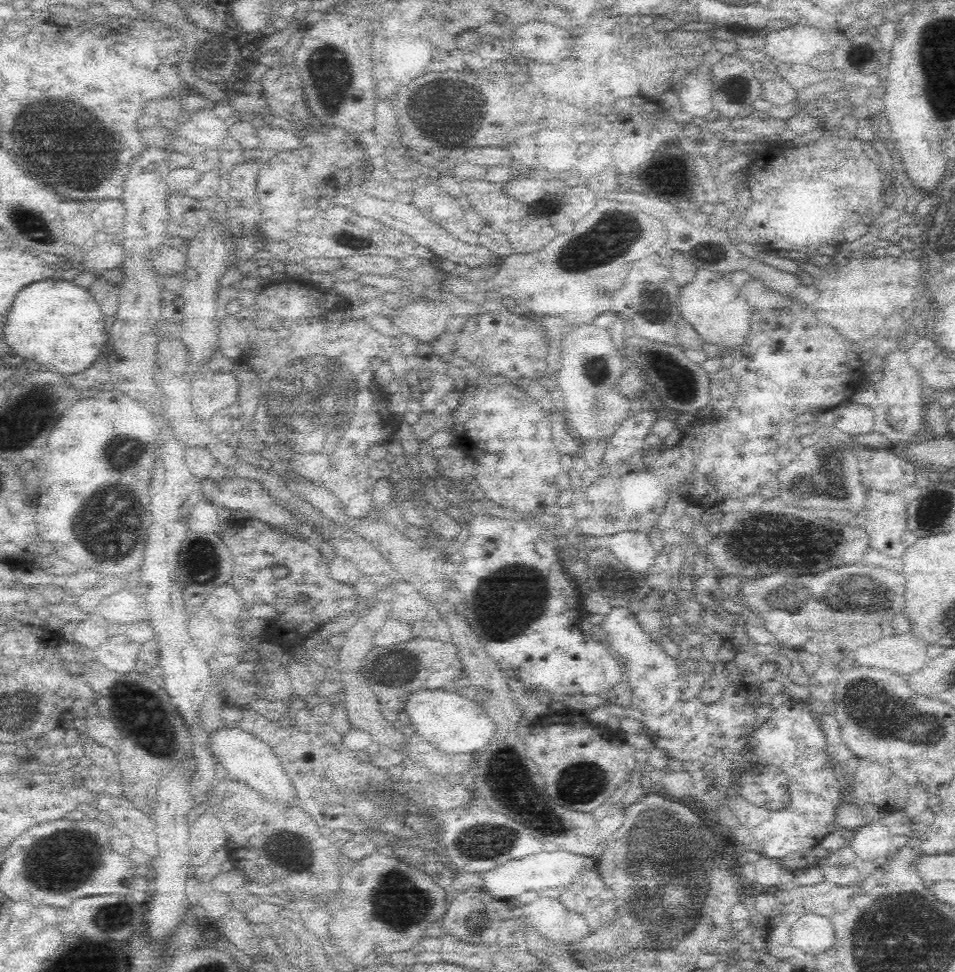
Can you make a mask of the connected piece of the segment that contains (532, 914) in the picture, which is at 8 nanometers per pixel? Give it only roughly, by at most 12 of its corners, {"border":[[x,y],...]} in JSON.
{"border":[[556,898],[524,904],[528,924],[572,942],[588,928]]}

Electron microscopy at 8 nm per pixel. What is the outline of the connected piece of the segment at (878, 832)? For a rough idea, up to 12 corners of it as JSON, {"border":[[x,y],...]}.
{"border":[[870,822],[847,843],[860,859],[888,856],[897,840]]}

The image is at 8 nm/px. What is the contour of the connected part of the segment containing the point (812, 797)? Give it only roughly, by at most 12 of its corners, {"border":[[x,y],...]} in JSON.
{"border":[[786,702],[764,713],[751,757],[790,782],[770,811],[728,804],[764,856],[817,849],[838,829],[841,774],[817,716]]}

